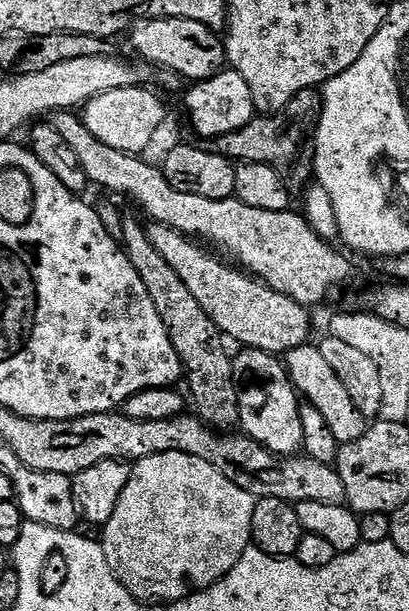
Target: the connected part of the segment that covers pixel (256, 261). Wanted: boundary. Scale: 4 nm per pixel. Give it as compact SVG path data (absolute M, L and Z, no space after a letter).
M78 112L56 113L53 123L69 147L77 151L92 186L100 185L111 193L132 197L151 216L152 222L173 227L191 239L212 241L216 250L224 249L232 262L238 263L273 291L289 295L289 299L302 305L314 307L354 275L355 269L346 257L348 254L338 253L330 240L319 237L302 212L257 211L257 207L249 207L237 199L218 201L205 199L202 195L185 195L185 191L177 191L173 183L165 179L158 164L150 165L143 161L147 159L142 156L117 151L117 147L101 143L101 139L85 127Z

